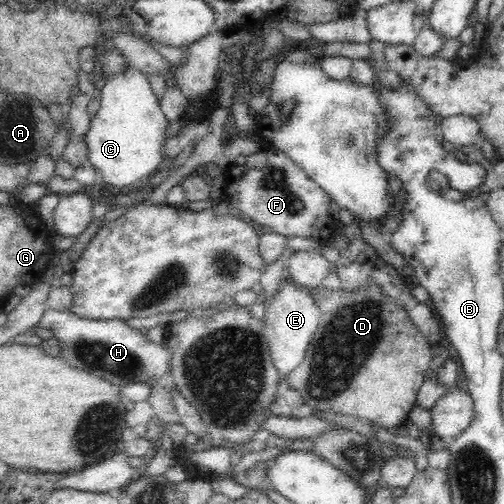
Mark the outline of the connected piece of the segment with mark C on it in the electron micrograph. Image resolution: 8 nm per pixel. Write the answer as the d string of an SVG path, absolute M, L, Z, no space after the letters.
M128 66L123 73L100 84L98 93L100 107L84 134L87 160L96 169L101 183L114 187L116 192L123 192L152 177L167 160L163 144L169 124L146 75L139 70Z

